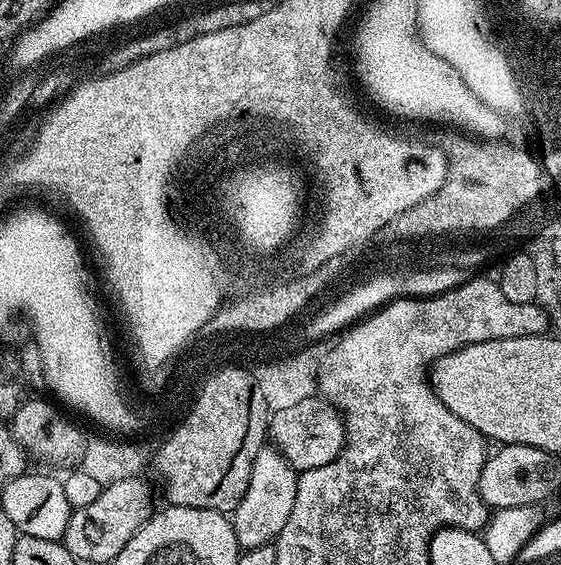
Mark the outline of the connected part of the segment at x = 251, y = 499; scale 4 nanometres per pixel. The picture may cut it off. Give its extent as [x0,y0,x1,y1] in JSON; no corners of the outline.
[231,446,298,549]

